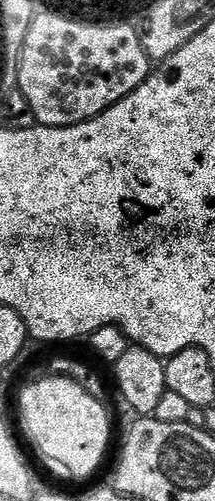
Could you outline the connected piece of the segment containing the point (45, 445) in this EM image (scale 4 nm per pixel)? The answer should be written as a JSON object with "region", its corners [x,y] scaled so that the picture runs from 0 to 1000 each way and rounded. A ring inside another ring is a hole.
{"region":[[[223,749],[219,758],[163,758],[88,790],[88,846],[126,878],[223,918],[298,934],[349,958],[405,958],[479,926],[498,892],[516,886],[516,838],[498,832],[484,800],[433,794],[358,762],[279,750]]]}

